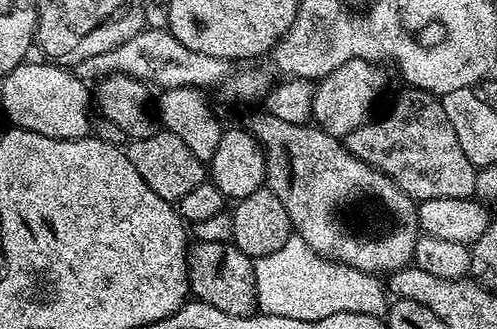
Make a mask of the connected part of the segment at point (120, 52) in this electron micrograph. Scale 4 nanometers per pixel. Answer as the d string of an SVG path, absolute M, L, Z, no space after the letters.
M145 27L134 38L126 38L122 46L114 46L114 50L106 50L102 54L94 54L75 65L74 71L85 82L99 82L105 76L129 76L135 80L143 80L157 89L166 88L199 88L208 90L211 84L223 85L230 75L229 61L214 58L210 54L198 54L198 50L190 50L174 38L168 28Z

